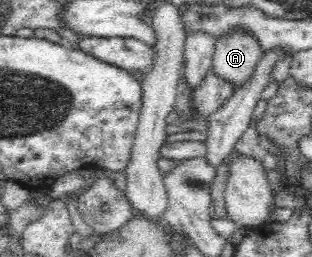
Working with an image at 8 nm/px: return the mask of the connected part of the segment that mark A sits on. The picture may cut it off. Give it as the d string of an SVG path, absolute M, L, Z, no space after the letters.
M232 30L228 34L222 34L216 39L216 45L213 53L211 69L223 80L230 82L235 90L240 88L242 84L246 84L246 80L254 74L258 62L262 60L263 51L258 40L250 32L241 32L241 30Z

